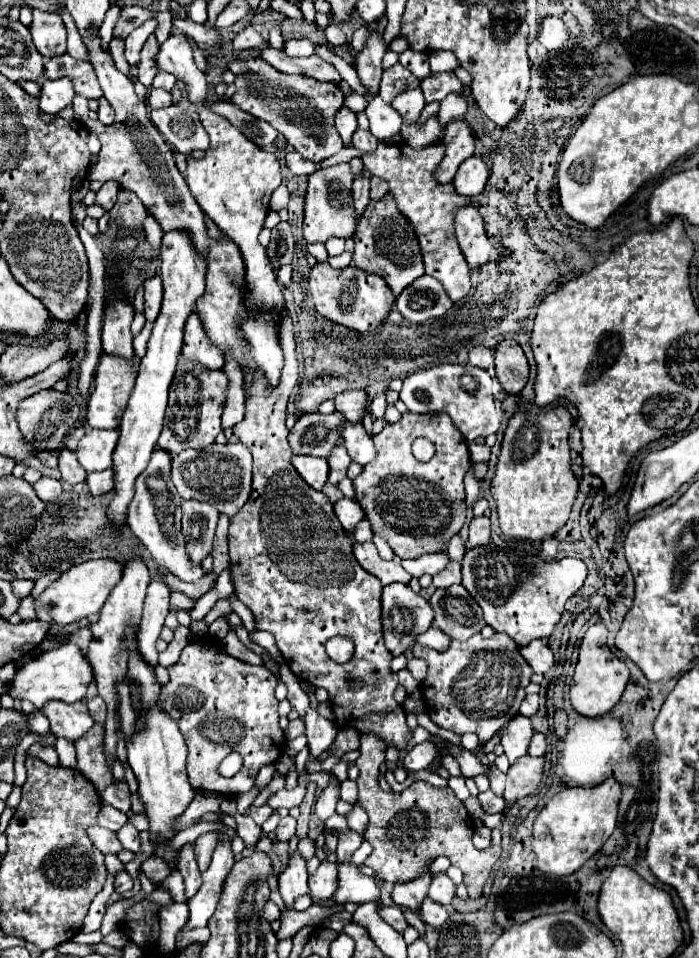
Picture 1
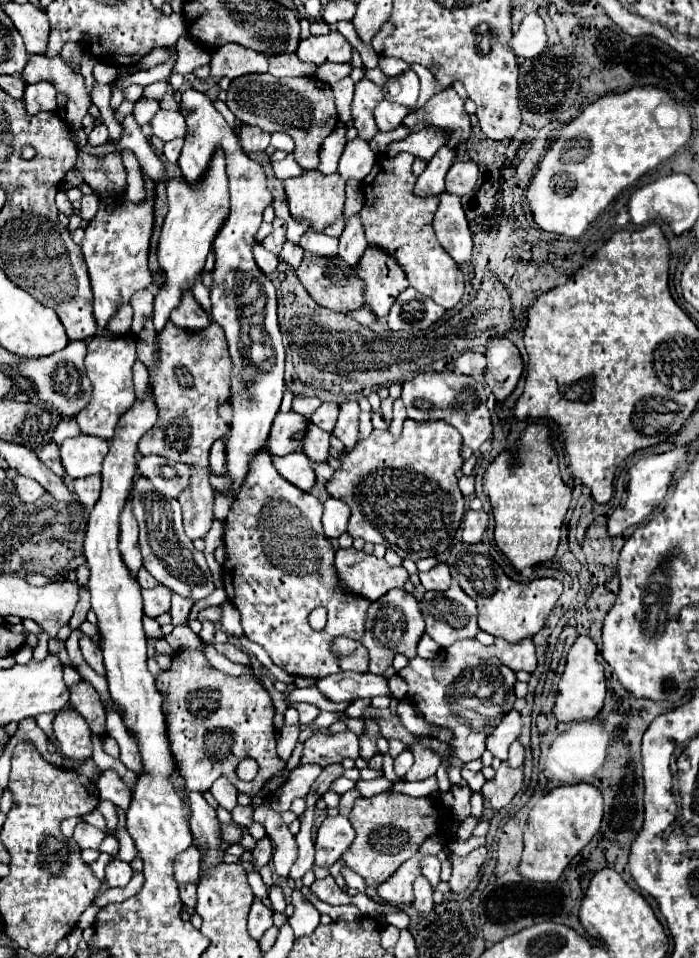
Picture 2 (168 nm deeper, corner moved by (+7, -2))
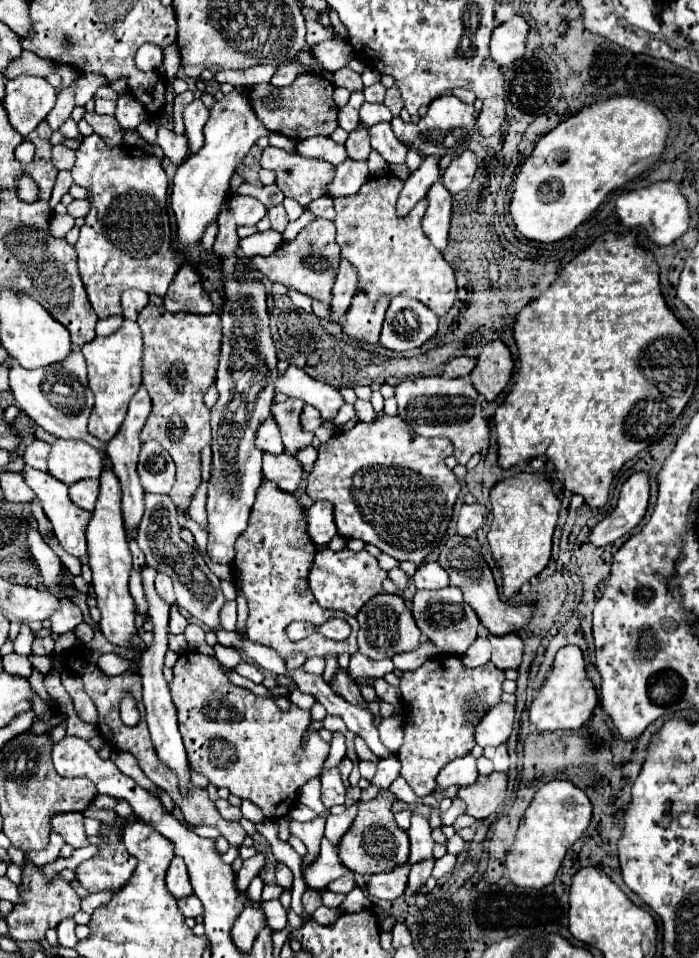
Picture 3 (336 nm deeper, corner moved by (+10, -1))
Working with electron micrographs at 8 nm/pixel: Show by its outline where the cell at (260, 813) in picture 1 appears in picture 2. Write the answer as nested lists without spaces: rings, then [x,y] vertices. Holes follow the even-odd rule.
[[[236,805],[236,807],[232,809],[232,819],[234,819],[234,823],[248,827],[248,825],[254,821],[254,819],[252,819],[252,811],[254,811],[252,805],[248,805],[248,807]]]

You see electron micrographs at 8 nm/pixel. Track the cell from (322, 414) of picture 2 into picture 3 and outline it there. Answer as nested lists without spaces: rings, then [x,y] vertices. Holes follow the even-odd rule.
[[[303,406],[301,410],[301,428],[305,432],[315,432],[321,426],[321,414],[313,410],[313,406]]]

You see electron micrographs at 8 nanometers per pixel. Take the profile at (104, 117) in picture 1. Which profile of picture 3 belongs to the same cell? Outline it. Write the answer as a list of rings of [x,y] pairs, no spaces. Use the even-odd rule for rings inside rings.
[[[93,134],[83,138],[71,172],[73,180],[87,188],[91,202],[75,252],[79,276],[95,314],[99,318],[121,314],[119,298],[127,288],[140,286],[149,295],[165,296],[187,256],[171,246],[167,212],[169,180],[159,158],[135,146],[110,147]]]

